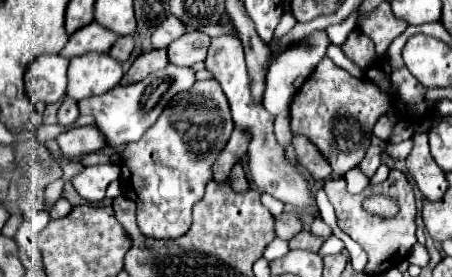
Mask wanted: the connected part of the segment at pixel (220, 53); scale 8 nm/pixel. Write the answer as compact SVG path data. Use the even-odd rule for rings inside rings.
M223 35L223 37L211 39L211 47L209 47L209 55L207 55L205 63L207 63L207 69L221 83L223 93L227 95L235 129L245 131L249 135L247 163L249 163L251 181L259 187L259 191L269 193L283 203L295 205L301 215L307 213L313 219L319 217L319 207L317 207L315 195L311 193L307 173L303 173L293 163L293 159L287 157L285 147L277 143L275 133L273 133L275 117L271 113L267 113L267 109L263 109L263 105L259 101L255 101L255 97L251 97L251 77L247 73L247 63L245 63L245 57L243 57L243 45L241 45L239 37Z

